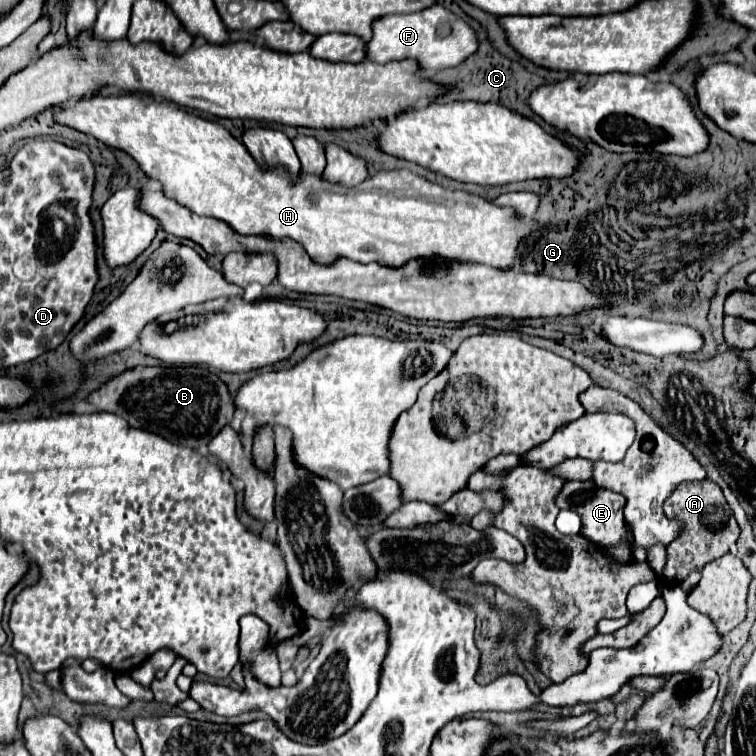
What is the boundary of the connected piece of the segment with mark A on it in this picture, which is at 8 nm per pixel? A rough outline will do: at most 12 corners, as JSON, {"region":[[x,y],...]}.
{"region":[[709,480],[679,484],[663,504],[683,524],[663,582],[731,552],[737,522]]}

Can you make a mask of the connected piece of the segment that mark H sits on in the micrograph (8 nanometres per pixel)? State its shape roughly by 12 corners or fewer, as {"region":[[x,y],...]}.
{"region":[[137,94],[55,120],[169,198],[321,264],[507,270],[537,230],[409,170],[263,172],[221,124]]}

